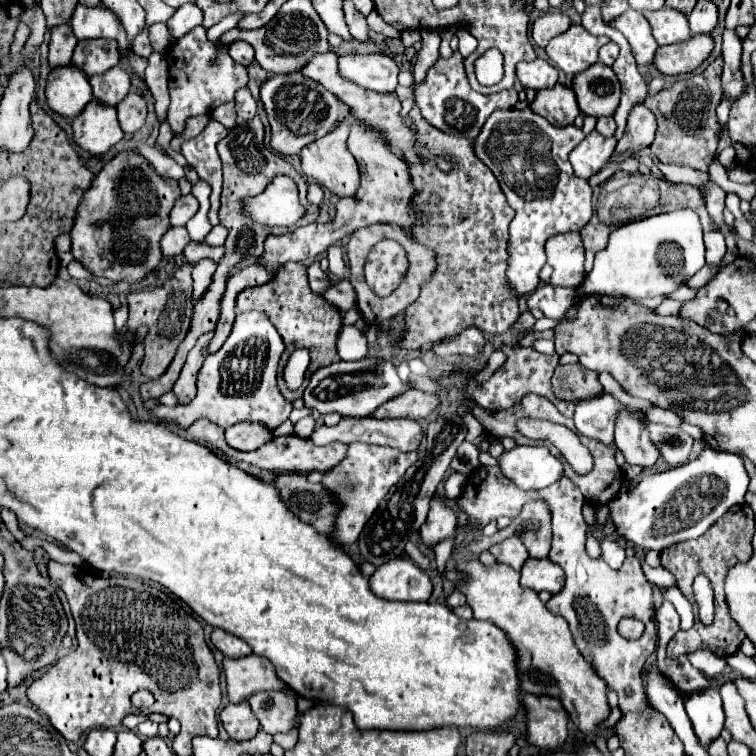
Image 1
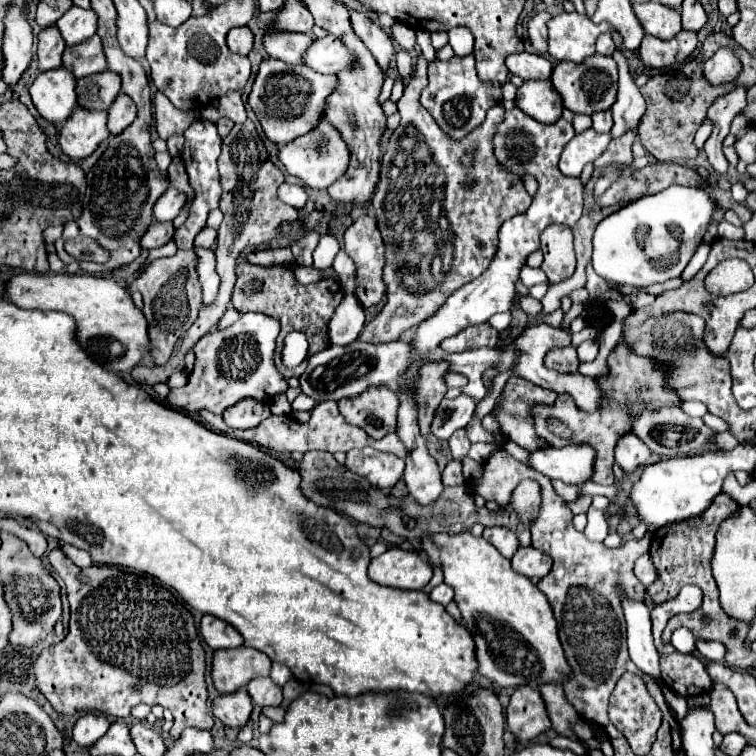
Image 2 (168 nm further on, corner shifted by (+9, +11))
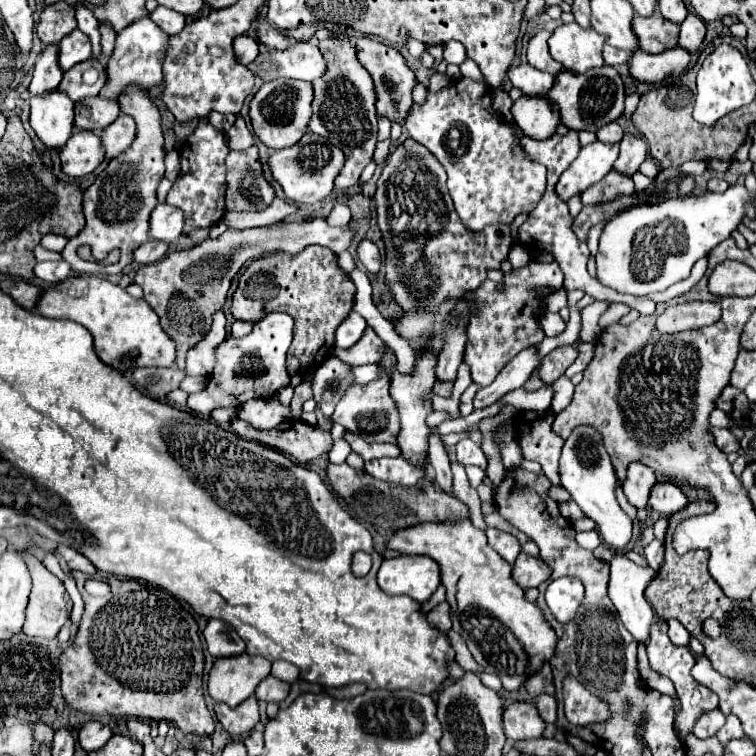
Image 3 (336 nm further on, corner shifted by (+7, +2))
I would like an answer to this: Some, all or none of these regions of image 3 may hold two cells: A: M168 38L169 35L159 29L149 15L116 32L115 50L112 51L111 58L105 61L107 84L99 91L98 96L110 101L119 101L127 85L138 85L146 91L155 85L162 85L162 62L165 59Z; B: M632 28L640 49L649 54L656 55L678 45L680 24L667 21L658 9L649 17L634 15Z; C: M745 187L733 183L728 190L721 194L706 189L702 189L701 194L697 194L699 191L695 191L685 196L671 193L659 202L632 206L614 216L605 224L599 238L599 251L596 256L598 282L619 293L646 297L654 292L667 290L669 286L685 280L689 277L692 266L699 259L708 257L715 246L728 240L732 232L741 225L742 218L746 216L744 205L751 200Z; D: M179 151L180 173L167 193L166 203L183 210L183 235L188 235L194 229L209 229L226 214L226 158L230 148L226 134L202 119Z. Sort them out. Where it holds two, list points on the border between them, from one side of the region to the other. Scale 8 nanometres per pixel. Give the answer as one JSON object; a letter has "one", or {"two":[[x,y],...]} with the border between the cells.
{"A":"one","B":"one","C":"one","D":"one"}

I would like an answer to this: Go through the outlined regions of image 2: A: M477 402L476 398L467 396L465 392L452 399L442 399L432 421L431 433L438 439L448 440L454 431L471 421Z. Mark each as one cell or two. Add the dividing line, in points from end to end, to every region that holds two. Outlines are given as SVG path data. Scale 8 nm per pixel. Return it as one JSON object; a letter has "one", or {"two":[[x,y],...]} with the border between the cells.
{"A":"one"}

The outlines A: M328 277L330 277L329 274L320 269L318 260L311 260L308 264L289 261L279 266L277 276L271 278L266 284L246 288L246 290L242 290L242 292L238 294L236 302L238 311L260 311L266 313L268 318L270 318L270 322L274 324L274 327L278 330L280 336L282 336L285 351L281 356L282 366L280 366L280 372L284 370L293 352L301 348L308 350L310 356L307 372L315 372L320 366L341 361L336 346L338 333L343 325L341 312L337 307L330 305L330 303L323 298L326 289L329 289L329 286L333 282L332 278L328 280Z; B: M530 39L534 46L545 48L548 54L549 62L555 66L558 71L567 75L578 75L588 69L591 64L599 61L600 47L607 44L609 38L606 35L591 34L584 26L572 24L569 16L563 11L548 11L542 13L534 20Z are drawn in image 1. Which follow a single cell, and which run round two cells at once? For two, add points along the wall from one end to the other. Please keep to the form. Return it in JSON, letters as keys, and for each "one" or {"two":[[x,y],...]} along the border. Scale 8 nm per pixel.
{"A":{"two":[[307,264],[306,275],[309,287],[316,295],[322,297]]},"B":{"two":[[572,24],[562,33],[553,37],[545,47]]}}

